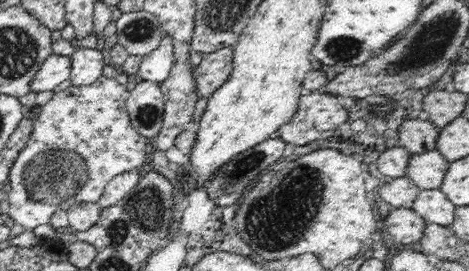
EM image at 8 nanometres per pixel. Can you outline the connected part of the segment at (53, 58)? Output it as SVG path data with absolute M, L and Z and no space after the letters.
M51 53L29 82L29 91L36 94L47 90L53 91L58 84L69 79L69 70L71 70L69 57Z

